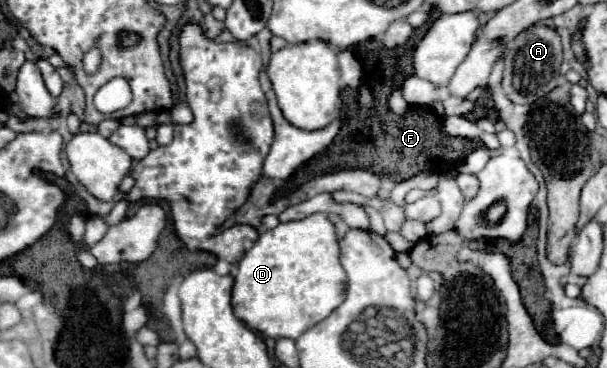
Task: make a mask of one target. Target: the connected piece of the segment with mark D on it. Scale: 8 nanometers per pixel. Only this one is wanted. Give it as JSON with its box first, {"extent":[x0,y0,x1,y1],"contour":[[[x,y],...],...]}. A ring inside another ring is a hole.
{"extent":[233,212,347,338],"contour":[[[325,212],[311,214],[303,220],[293,220],[263,232],[251,250],[243,254],[237,266],[233,284],[233,312],[251,330],[271,338],[297,338],[307,328],[327,318],[343,300],[347,292],[347,274],[339,264],[339,240],[333,222]]]}

